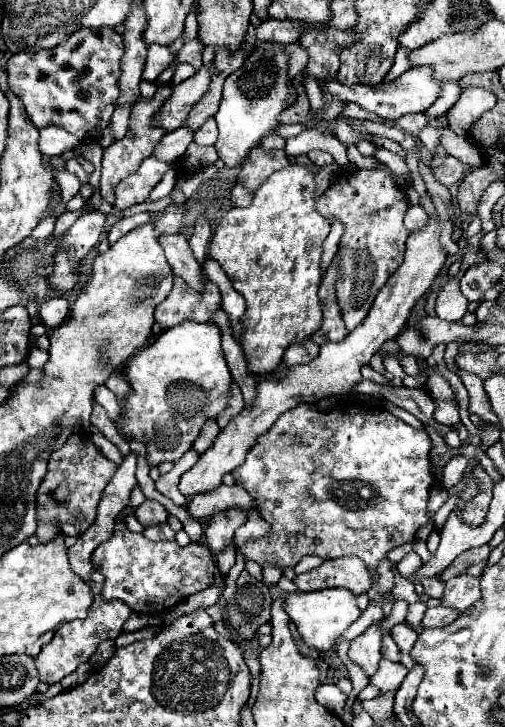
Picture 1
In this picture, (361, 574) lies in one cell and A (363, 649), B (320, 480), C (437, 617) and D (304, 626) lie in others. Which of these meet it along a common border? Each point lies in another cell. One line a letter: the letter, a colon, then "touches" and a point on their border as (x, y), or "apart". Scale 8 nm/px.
A: apart
B: touches (357, 557)
C: apart
D: touches (330, 587)

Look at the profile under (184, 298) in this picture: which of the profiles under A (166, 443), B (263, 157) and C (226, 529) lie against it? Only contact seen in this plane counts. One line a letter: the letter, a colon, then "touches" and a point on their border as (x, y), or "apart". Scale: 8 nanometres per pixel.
A: touches (185, 320)
B: apart
C: apart

